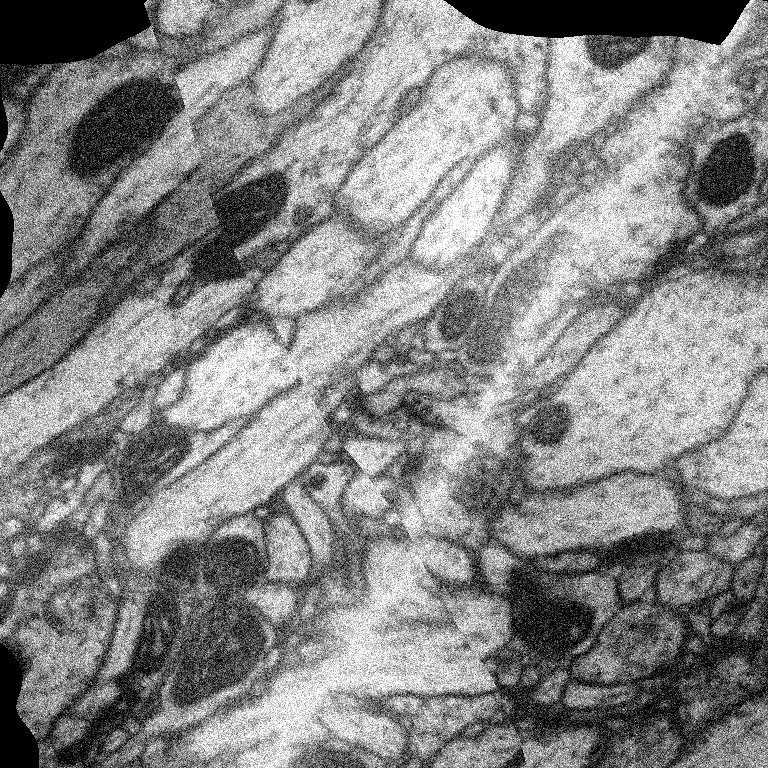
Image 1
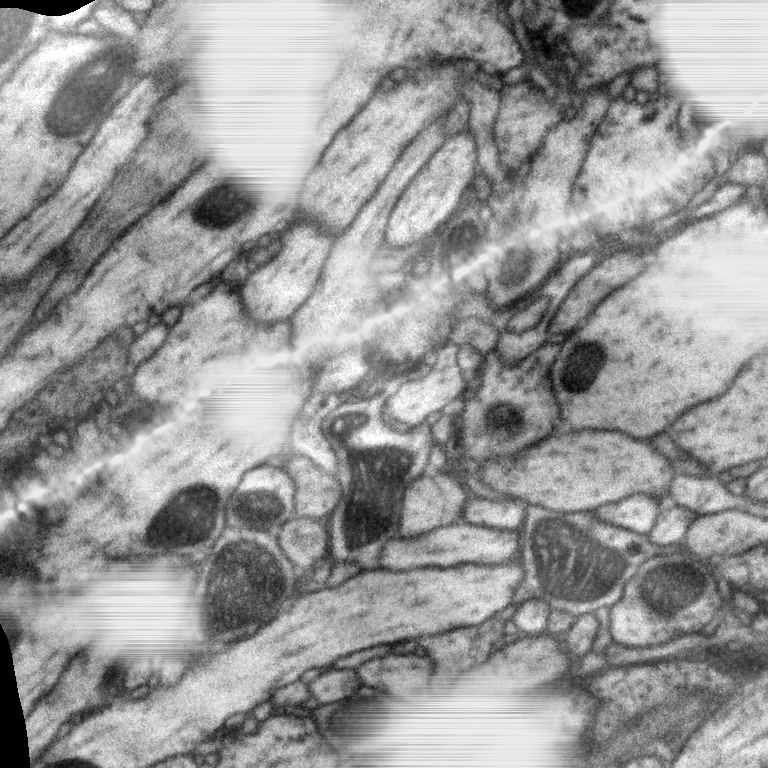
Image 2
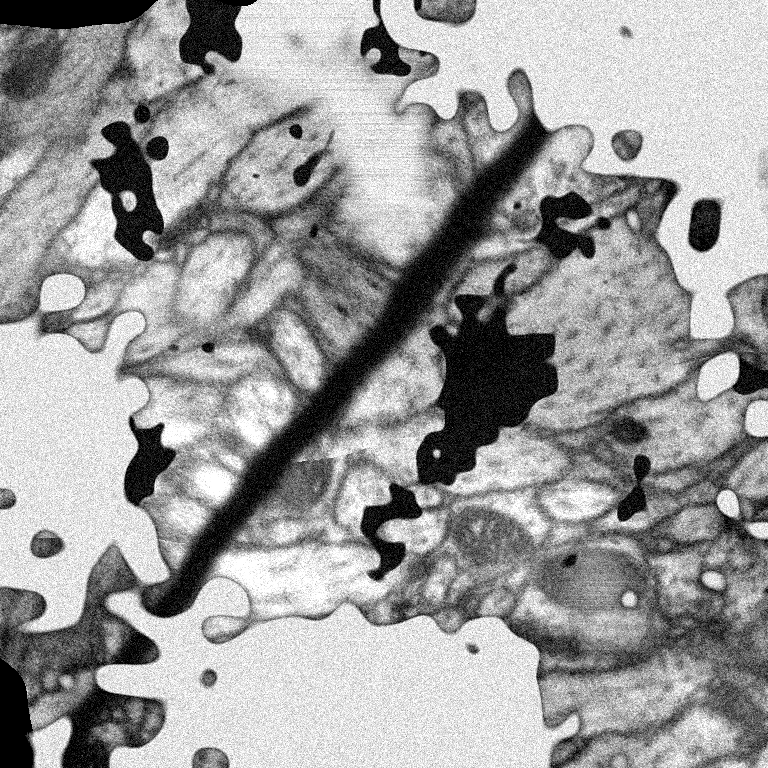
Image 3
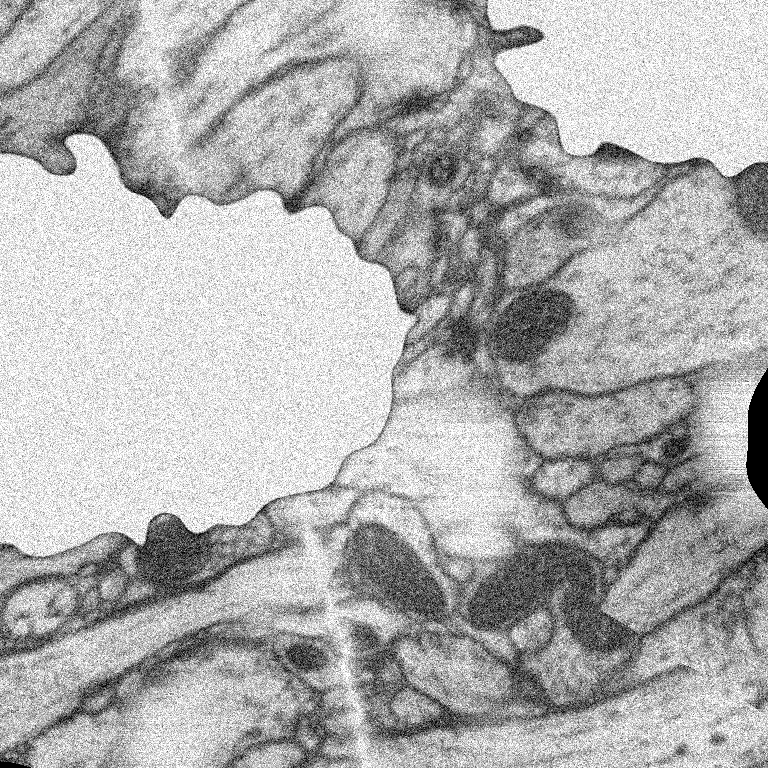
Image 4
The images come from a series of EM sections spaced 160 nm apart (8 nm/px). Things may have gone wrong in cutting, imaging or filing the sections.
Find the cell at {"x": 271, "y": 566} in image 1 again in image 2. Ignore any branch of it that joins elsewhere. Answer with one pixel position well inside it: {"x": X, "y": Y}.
{"x": 316, "y": 494}

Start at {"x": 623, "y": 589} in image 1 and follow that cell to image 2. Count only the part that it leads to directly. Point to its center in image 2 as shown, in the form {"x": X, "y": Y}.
{"x": 669, "y": 527}

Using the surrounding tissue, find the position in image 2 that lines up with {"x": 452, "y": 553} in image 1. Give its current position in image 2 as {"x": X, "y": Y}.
{"x": 485, "y": 511}

